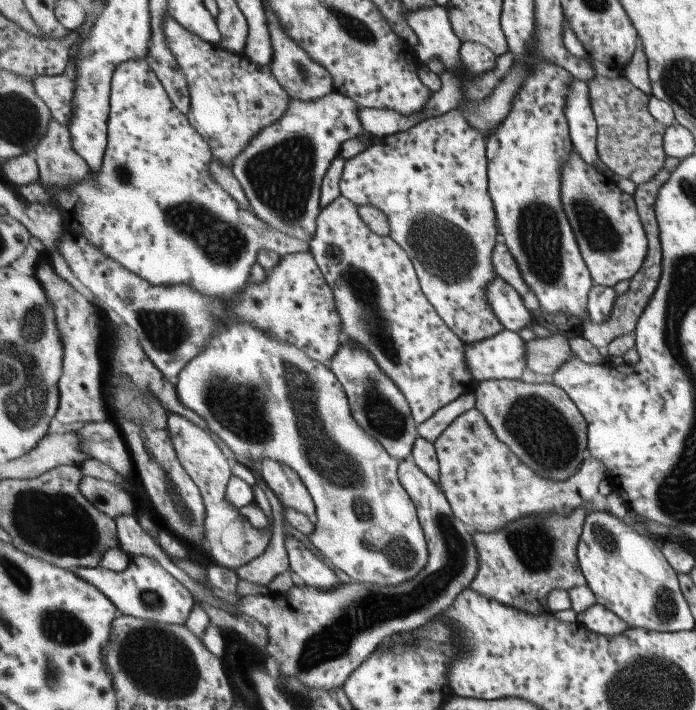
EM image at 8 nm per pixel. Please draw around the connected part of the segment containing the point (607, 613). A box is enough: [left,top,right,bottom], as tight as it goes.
[577,603,630,636]

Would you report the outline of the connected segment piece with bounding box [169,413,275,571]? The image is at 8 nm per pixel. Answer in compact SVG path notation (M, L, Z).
M171 413L169 426L171 426L173 442L175 442L175 452L179 453L179 462L194 477L206 504L204 550L212 556L215 562L238 571L243 565L259 558L269 548L271 538L273 538L273 524L275 524L273 522L273 508L271 507L271 510L267 512L267 516L271 518L271 528L269 530L257 530L252 522L239 514L239 508L235 508L229 502L227 487L231 480L232 460L221 444L211 436L210 432L203 430L197 424L193 424L183 415Z

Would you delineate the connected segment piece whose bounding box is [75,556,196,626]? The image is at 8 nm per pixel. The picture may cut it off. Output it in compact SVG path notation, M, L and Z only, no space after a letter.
M131 556L129 568L124 571L112 571L99 566L79 568L75 574L110 597L121 615L185 626L195 608L196 601L189 588L169 574L157 560L148 556Z

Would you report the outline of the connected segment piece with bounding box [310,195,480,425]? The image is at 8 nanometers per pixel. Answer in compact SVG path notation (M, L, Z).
M341 195L327 208L322 209L318 218L318 231L310 246L317 264L335 292L335 302L343 320L345 341L369 350L379 368L407 396L413 418L419 425L460 396L476 394L480 384L477 384L473 374L467 370L465 343L451 330L446 320L439 316L426 292L423 292L411 257L391 235L381 236L375 233L362 218L355 202Z

